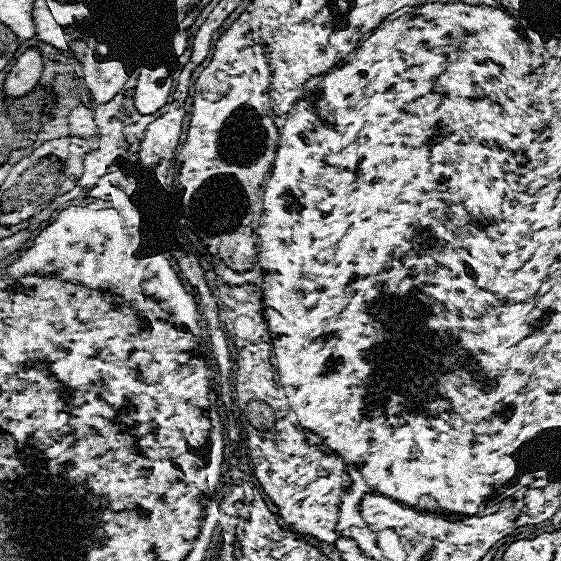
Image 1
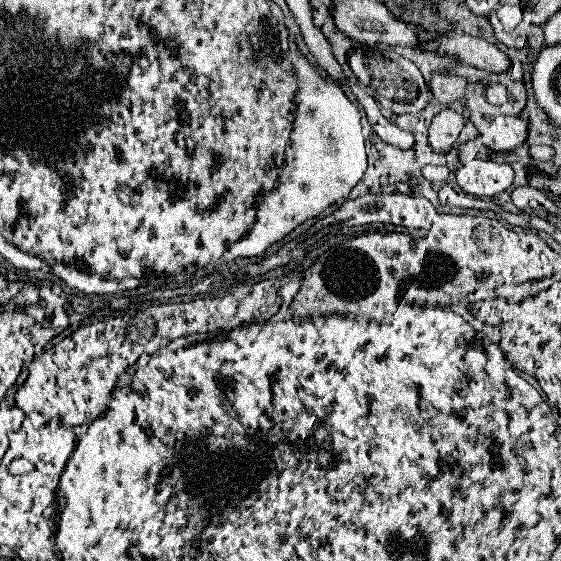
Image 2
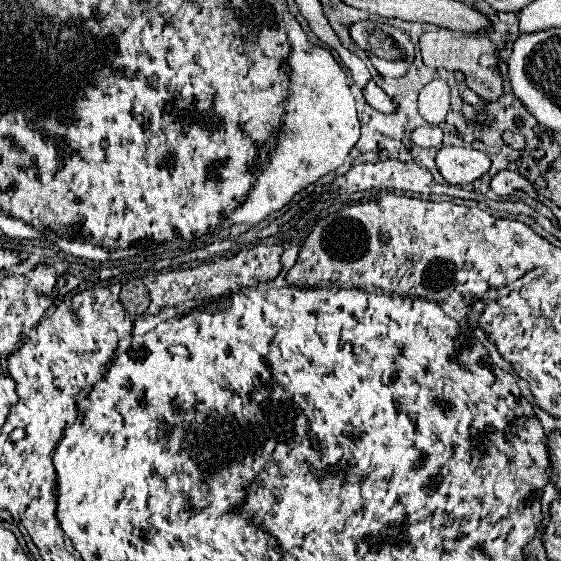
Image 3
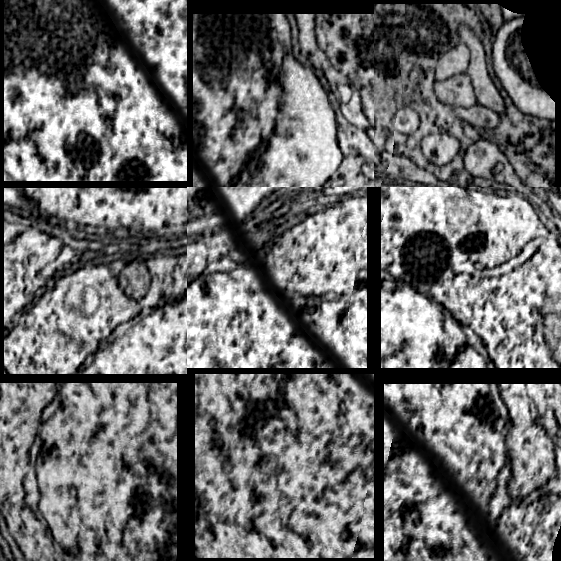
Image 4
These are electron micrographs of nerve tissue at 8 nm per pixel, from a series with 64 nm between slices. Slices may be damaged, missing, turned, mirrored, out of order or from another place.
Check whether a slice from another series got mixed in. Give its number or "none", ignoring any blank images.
none

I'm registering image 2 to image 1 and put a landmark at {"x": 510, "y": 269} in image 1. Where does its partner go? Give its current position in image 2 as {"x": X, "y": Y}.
{"x": 315, "y": 545}

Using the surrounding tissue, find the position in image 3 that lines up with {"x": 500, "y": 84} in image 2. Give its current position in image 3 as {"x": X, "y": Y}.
{"x": 492, "y": 49}

